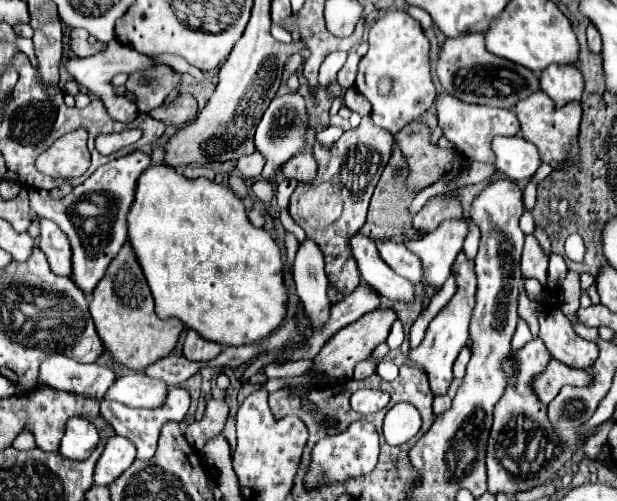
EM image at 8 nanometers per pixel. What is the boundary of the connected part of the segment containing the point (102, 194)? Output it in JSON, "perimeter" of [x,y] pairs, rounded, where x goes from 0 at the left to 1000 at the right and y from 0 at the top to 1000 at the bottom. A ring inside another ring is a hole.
{"perimeter":[[[217,301],[159,333],[104,397],[88,397],[78,381],[68,377],[49,381],[49,417],[65,433],[84,437],[110,473],[117,493],[117,561],[126,577],[133,577],[139,593],[149,589],[159,561],[169,553],[178,521],[204,485],[204,417],[211,417],[211,401],[217,397],[217,361],[224,357],[224,345],[230,345],[230,337],[237,337],[240,329],[243,309]],[[130,409],[139,409],[143,421],[133,421]],[[152,409],[162,409],[162,417],[146,417]]]}

